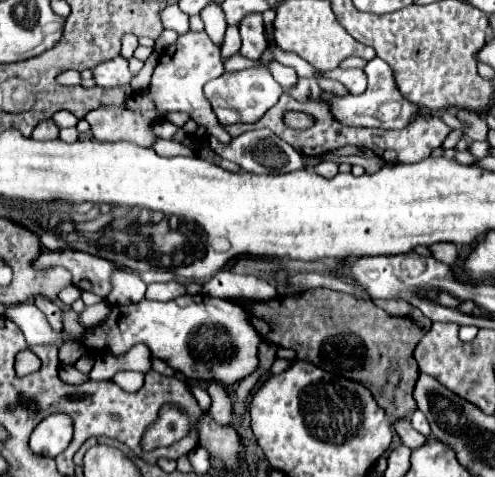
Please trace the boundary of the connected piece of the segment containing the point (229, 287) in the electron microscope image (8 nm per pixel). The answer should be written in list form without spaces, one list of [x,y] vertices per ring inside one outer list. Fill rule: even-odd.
[[[219,270],[203,284],[203,294],[217,298],[247,297],[252,300],[269,300],[277,296],[275,288],[255,276],[239,276],[229,270]]]

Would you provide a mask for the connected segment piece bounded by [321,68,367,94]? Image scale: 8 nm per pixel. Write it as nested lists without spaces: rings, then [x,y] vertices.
[[[335,68],[335,70],[321,72],[321,74],[333,80],[339,80],[341,84],[345,84],[349,88],[351,94],[361,94],[367,88],[367,76],[365,76],[363,70],[341,70],[341,68]]]

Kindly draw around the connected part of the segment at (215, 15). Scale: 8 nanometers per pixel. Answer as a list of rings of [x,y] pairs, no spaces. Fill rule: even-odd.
[[[211,4],[201,12],[201,20],[205,22],[205,32],[215,46],[221,46],[227,29],[224,12],[220,5]]]

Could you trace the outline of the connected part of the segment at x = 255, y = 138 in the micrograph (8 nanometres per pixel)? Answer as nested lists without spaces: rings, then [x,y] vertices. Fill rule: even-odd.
[[[263,128],[263,130],[253,130],[253,132],[245,132],[239,138],[233,138],[229,144],[219,142],[217,138],[209,136],[207,138],[207,146],[221,158],[231,160],[235,164],[239,164],[243,170],[253,172],[253,174],[285,174],[285,172],[293,172],[293,170],[301,170],[303,164],[303,156],[291,148],[285,140],[281,140],[279,136],[275,136],[271,130]]]

